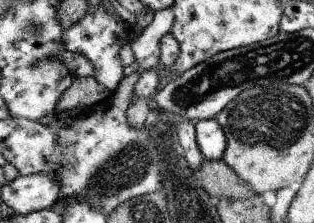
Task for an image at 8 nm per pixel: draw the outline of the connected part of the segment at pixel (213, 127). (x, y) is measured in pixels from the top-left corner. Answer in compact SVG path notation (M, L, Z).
M215 117L195 123L195 134L197 144L206 160L213 162L223 159L227 139Z

